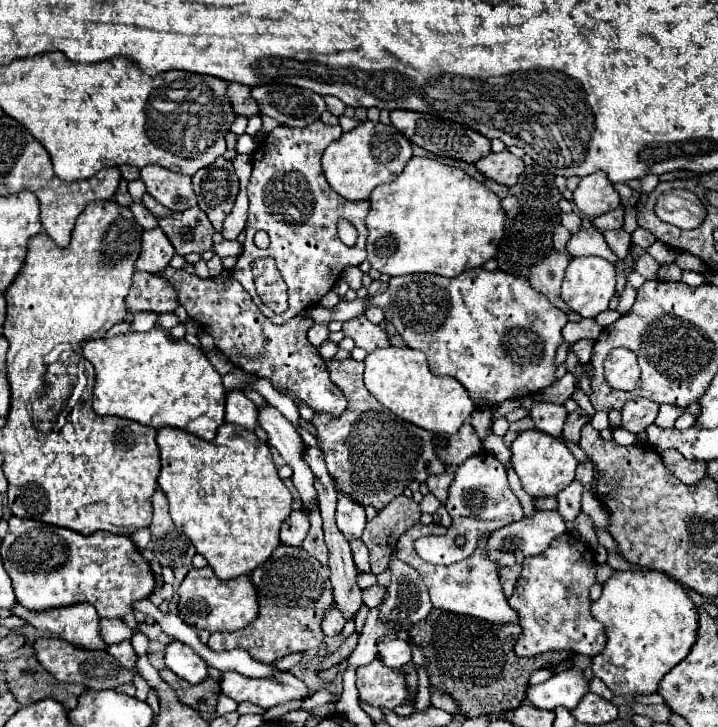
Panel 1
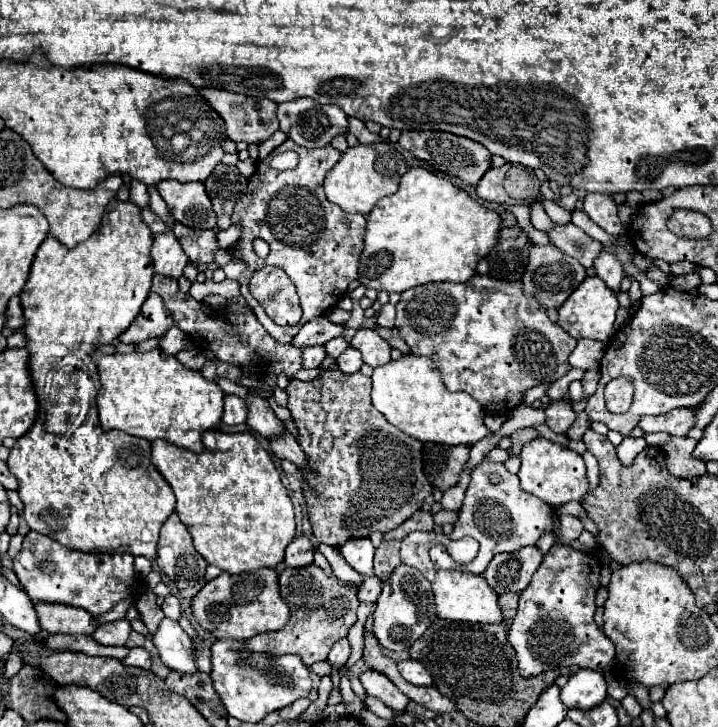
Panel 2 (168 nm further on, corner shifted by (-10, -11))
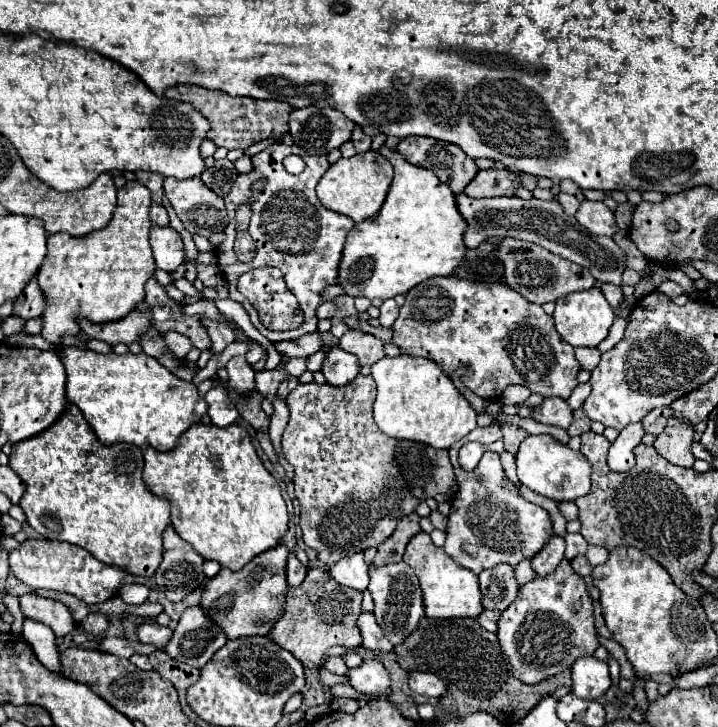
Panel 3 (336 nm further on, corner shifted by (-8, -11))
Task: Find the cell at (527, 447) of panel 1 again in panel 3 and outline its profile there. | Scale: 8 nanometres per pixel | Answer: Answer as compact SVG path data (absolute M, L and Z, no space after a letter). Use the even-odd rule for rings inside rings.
M528 435L516 453L518 479L524 487L550 497L554 501L574 501L590 491L590 473L592 467L582 453L572 451L570 447L558 443L550 435Z

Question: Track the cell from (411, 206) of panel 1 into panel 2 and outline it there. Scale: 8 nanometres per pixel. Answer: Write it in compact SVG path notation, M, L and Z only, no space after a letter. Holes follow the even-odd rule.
M412 167L394 195L384 197L368 213L360 281L376 291L406 291L432 281L464 283L476 275L476 265L498 243L502 219L496 211L472 199L452 181L428 169Z

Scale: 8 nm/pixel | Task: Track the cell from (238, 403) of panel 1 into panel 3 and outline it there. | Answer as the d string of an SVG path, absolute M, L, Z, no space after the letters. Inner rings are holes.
M212 387L206 395L204 401L208 403L208 415L212 419L212 423L216 427L226 427L238 421L240 413L236 409L236 405L228 399L228 391L224 391L226 387Z

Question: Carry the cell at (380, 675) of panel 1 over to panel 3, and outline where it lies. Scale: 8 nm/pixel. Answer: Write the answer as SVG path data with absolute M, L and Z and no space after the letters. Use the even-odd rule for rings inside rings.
M364 659L358 667L348 669L346 673L350 685L366 695L382 695L390 687L390 677L384 665L376 659Z

